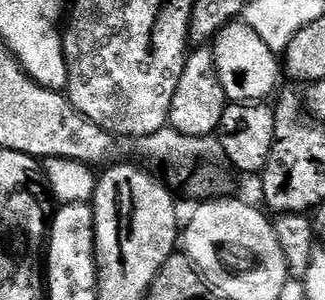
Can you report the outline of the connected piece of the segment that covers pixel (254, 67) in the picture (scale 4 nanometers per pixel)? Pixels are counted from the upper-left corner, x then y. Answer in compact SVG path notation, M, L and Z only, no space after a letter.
M246 22L227 24L219 32L213 51L219 81L223 83L223 88L232 101L263 102L266 101L263 100L266 96L276 95L275 87L279 84L279 72L281 76L281 60L253 26Z

